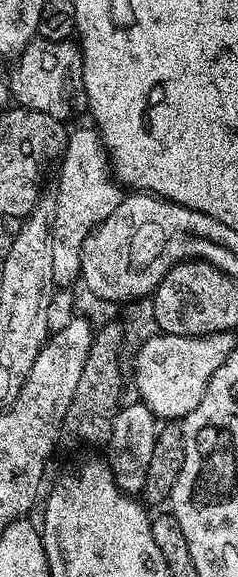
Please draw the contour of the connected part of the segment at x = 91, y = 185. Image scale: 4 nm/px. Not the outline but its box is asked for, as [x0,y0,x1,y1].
[52,127,124,287]

